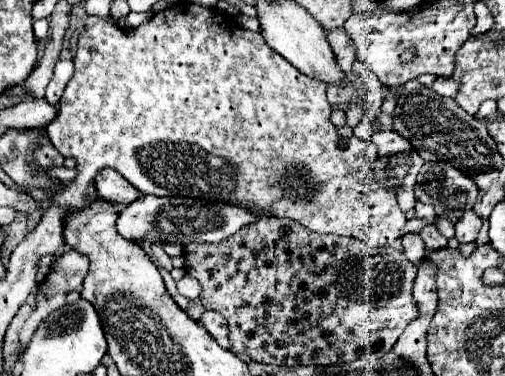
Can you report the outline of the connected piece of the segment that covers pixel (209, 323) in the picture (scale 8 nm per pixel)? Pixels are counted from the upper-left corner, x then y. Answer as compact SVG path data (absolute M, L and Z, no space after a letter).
M205 311L203 317L199 319L199 323L207 329L207 333L217 339L223 347L227 347L227 321L221 313L217 311Z

